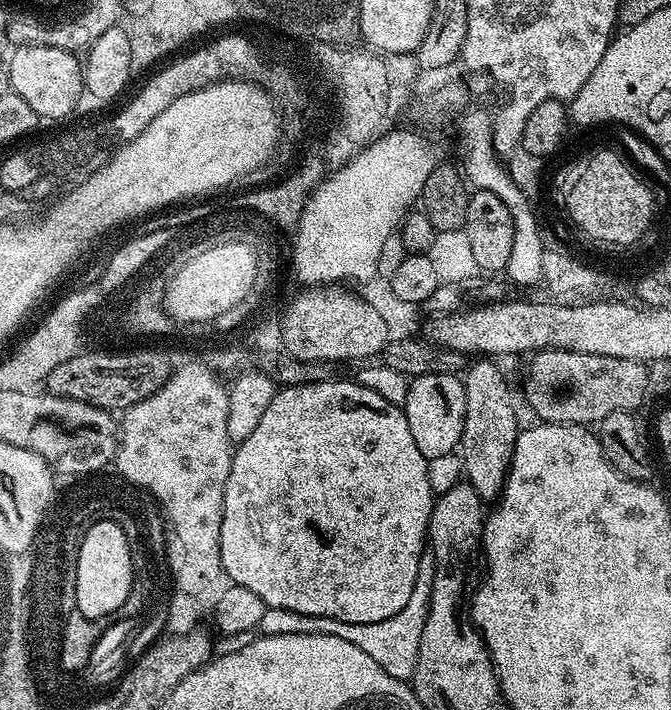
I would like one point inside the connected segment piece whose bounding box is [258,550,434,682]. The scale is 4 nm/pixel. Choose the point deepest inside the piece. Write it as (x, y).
(393, 643)

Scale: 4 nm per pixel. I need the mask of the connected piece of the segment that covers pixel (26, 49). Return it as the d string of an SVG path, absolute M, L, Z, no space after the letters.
M25 44L15 49L16 53L6 61L8 82L11 91L18 93L30 106L34 106L37 117L60 120L76 108L84 92L84 69L81 57L67 52L63 46Z

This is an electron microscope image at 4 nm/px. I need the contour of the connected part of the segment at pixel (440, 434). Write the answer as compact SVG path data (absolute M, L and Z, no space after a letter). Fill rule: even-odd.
M426 374L411 381L408 393L402 399L406 422L410 422L410 435L418 450L426 459L442 458L442 454L456 452L463 434L463 419L466 418L466 390L459 375Z

